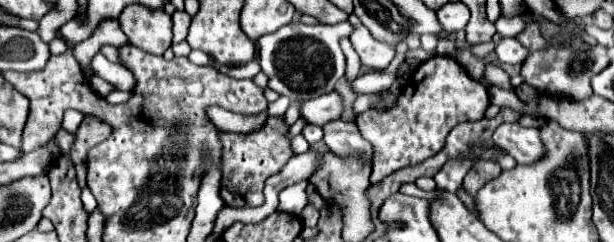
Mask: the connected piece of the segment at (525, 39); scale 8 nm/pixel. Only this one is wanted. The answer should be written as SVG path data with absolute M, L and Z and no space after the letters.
M534 22L528 24L528 28L526 28L522 34L518 34L518 40L520 40L530 52L548 48L548 42L542 38L542 34L538 32L538 24L534 24Z

